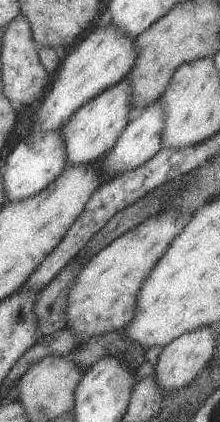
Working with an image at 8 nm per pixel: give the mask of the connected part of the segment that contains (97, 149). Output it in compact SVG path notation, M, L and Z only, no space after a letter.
M126 78L116 85L112 85L110 89L102 91L100 95L90 99L88 103L84 103L71 116L70 121L62 129L59 129L62 139L64 139L64 147L66 147L67 165L97 163L106 151L110 151L116 145L120 133L130 123L130 117L128 117L130 111L132 111L132 87Z

